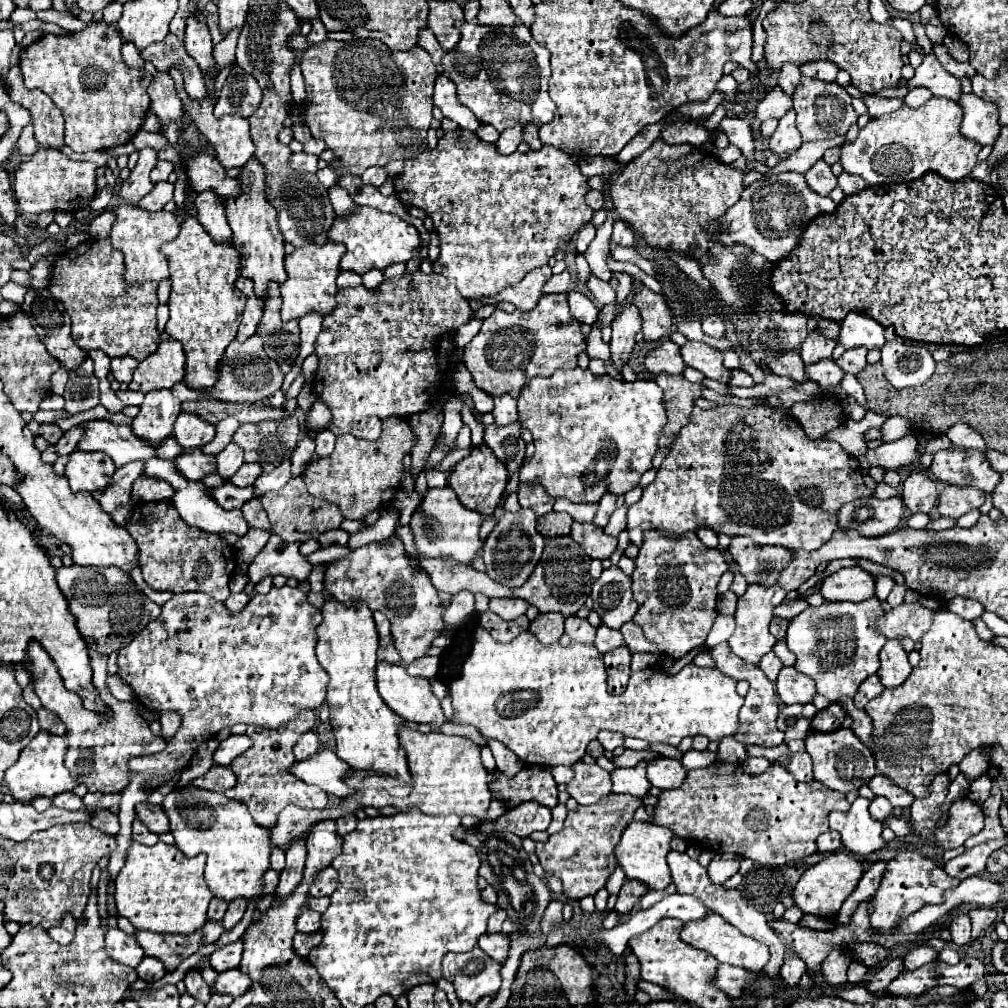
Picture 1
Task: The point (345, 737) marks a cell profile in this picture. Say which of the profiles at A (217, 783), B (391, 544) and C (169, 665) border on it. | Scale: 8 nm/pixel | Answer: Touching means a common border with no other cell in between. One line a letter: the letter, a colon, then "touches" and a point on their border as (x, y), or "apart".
A: apart
B: touches (353, 602)
C: touches (318, 659)

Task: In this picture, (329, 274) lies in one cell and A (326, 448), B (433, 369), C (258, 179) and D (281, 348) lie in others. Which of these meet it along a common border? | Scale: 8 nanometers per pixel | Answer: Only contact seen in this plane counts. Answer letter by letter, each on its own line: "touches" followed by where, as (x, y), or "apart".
A: apart
B: touches (336, 304)
C: touches (285, 270)
D: touches (281, 308)

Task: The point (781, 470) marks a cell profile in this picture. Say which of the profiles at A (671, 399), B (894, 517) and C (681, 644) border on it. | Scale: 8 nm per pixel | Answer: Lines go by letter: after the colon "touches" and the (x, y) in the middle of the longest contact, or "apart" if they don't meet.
A: touches (674, 438)
B: touches (848, 502)
C: touches (662, 534)

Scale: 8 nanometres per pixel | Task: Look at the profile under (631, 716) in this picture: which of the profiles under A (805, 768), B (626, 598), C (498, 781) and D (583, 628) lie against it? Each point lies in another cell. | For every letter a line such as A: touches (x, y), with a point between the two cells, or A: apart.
A: apart
B: apart
C: touches (537, 765)
D: touches (582, 643)

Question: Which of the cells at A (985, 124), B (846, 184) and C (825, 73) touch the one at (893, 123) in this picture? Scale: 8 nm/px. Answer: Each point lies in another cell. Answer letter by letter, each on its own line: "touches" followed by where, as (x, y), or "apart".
A: touches (960, 129)
B: touches (859, 175)
C: apart

